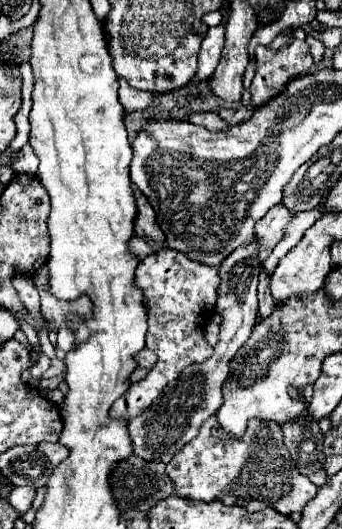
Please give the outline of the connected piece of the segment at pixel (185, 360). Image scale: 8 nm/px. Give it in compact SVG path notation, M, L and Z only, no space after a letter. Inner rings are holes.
M164 248L152 256L146 256L138 264L134 286L142 290L144 306L148 308L146 348L156 352L158 360L140 382L130 384L126 394L112 404L110 418L126 422L130 422L130 418L136 418L136 414L142 414L142 410L146 410L154 398L158 398L162 388L174 382L186 366L204 362L214 352L214 348L204 340L202 326L216 312L220 276L216 268L194 262L178 250Z

